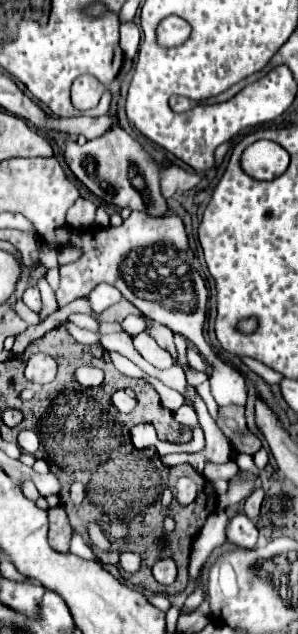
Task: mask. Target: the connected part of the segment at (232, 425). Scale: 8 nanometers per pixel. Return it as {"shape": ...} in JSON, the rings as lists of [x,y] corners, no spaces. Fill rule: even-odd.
{"shape":[[[219,406],[217,426],[227,434],[227,438],[235,444],[239,452],[255,454],[261,448],[259,436],[251,434],[245,424],[245,408],[243,406]]]}

